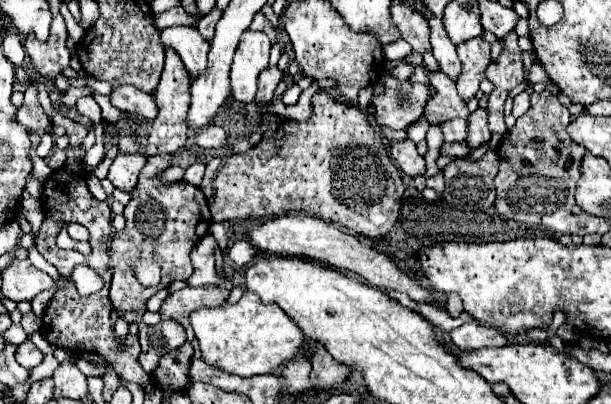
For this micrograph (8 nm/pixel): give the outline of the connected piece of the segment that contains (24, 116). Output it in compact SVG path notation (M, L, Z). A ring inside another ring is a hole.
M28 86L24 92L24 104L16 110L16 122L24 126L28 132L46 132L54 124L44 114L40 102L38 102L38 90L34 86Z

